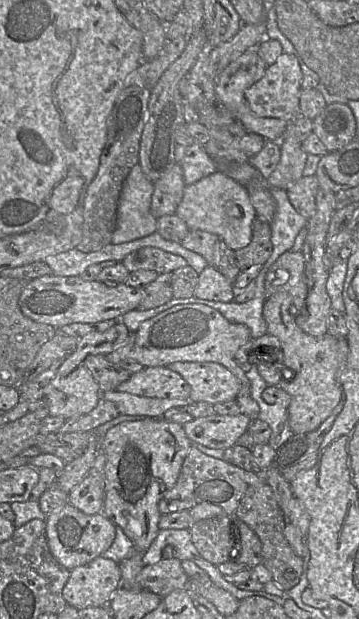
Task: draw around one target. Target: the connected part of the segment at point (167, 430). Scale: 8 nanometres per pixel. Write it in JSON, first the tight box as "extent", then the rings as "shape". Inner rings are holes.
{"extent":[101,417,191,589],"shape":[[[145,417],[119,423],[101,439],[101,449],[106,459],[102,513],[119,526],[134,545],[134,552],[119,563],[120,587],[142,589],[136,577],[144,567],[143,554],[160,530],[158,503],[175,486],[191,445],[184,427],[163,417]]]}

